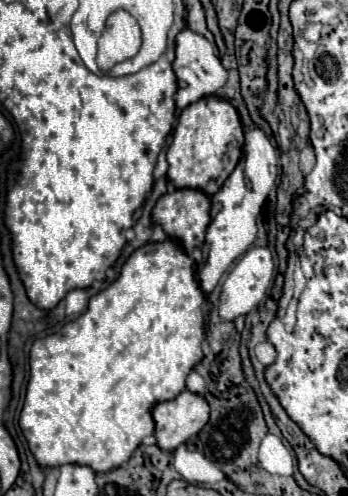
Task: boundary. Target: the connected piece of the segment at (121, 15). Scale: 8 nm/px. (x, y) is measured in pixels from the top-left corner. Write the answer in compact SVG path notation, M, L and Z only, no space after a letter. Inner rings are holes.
M124 10L112 13L98 40L96 61L100 69L111 69L116 63L132 58L141 45L137 20Z

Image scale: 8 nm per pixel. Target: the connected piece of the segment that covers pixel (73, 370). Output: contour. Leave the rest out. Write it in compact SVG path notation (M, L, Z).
M165 240L165 242L149 242L145 246L141 246L139 250L135 250L129 260L125 262L119 278L107 286L105 290L101 290L99 294L91 296L87 312L81 314L79 318L71 320L69 324L65 324L59 332L35 340L29 352L29 382L27 382L27 392L25 392L25 402L19 414L19 426L23 436L27 438L29 450L35 456L37 464L41 468L55 468L61 464L79 464L79 466L89 466L93 468L93 472L101 474L101 472L109 472L113 468L119 468L121 464L125 464L125 460L129 460L129 456L135 452L135 448L139 446L139 442L153 434L155 422L151 418L151 410L157 402L167 402L173 400L177 394L181 394L185 390L185 378L191 372L191 368L201 362L203 358L203 304L205 304L205 294L199 288L197 280L195 280L195 262L173 242L173 240Z

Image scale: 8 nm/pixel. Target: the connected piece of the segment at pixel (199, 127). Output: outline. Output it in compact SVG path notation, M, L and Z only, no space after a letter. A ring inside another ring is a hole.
M217 96L201 98L199 102L189 104L189 108L185 108L177 120L173 142L167 148L167 180L175 188L201 190L207 196L217 194L237 166L243 142L245 136L237 110L227 100L219 100Z

